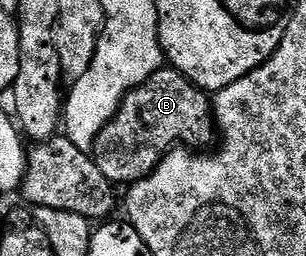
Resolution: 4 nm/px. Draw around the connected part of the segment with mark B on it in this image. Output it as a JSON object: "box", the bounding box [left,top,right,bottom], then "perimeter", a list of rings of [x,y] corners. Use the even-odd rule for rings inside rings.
{"box":[94,66,217,186],"perimeter":[[[164,66],[125,99],[113,120],[100,131],[94,159],[98,170],[102,170],[102,174],[113,185],[131,186],[146,178],[160,165],[160,160],[174,142],[193,150],[204,150],[217,136],[214,104],[209,93],[190,82],[175,68]]]}

